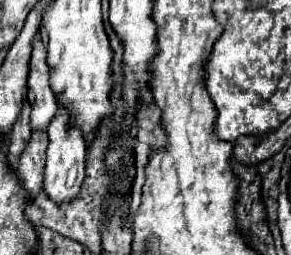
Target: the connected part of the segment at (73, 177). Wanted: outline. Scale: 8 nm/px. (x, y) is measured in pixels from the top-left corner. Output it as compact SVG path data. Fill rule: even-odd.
M58 107L56 115L52 117L48 129L48 149L46 149L46 177L44 177L44 191L56 203L68 203L76 199L80 185L84 181L84 157L86 157L86 139L78 127L70 125L70 111L66 107Z

